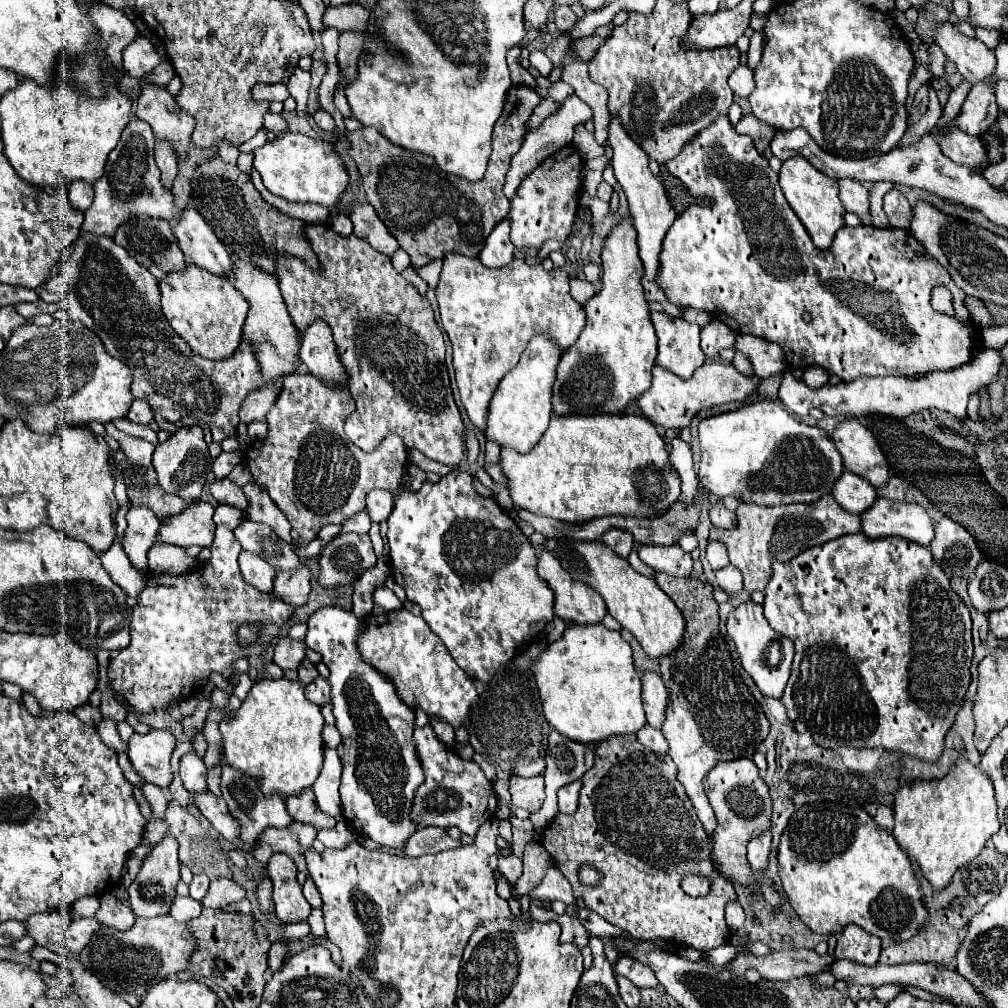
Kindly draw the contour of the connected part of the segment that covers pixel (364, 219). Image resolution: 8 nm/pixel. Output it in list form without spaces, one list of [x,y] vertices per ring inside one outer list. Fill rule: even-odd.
[[[357,204],[351,210],[349,218],[351,218],[353,226],[355,226],[353,234],[357,238],[367,240],[377,252],[383,252],[385,256],[391,256],[399,248],[399,242],[385,228],[385,224],[381,222],[381,218],[373,210],[373,206],[369,206],[369,204]]]

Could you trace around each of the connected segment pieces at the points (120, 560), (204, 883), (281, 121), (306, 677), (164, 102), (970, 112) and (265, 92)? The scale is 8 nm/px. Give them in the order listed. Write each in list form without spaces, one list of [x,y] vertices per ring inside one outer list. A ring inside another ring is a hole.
[[[115,540],[115,546],[101,556],[101,564],[109,572],[111,580],[127,596],[135,598],[139,594],[139,590],[143,590],[143,586],[145,586],[145,574],[143,572],[137,572],[137,570],[133,570],[129,566],[129,558],[123,554],[119,540]]]
[[[205,874],[195,876],[193,882],[189,884],[189,888],[191,888],[191,898],[195,898],[197,902],[201,902],[201,900],[205,898],[207,890],[209,890],[209,882],[211,882],[211,880],[209,880]]]
[[[269,112],[269,114],[263,116],[263,128],[271,130],[271,132],[275,132],[279,136],[279,134],[287,132],[287,122],[285,122],[285,118],[281,114],[271,114]]]
[[[303,658],[301,664],[299,664],[299,680],[301,680],[301,684],[303,686],[309,686],[317,676],[319,676],[317,674],[317,668],[307,658]]]
[[[145,76],[141,78],[139,86],[141,96],[137,102],[137,118],[149,122],[159,140],[171,140],[177,158],[181,160],[195,130],[193,116],[177,106],[175,98],[167,92],[165,86],[147,82]]]
[[[973,86],[961,106],[961,112],[955,120],[951,120],[947,126],[937,126],[933,130],[933,136],[937,140],[945,138],[951,128],[959,128],[971,136],[983,136],[989,126],[997,120],[997,104],[993,98],[991,86]]]
[[[257,84],[251,90],[251,96],[255,102],[283,102],[289,92],[285,84]]]

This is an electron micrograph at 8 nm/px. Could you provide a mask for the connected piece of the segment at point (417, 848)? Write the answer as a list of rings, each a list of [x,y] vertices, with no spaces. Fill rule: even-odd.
[[[433,826],[419,828],[405,842],[405,856],[423,856],[423,854],[439,854],[443,850],[453,850],[461,846],[461,840],[453,840],[445,830],[437,830]]]

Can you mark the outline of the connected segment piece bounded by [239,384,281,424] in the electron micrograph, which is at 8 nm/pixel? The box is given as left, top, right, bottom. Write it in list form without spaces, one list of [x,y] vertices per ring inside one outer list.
[[[277,384],[277,388],[275,386],[261,386],[261,388],[249,392],[245,402],[241,404],[241,410],[239,410],[241,422],[249,424],[255,420],[265,420],[265,414],[273,406],[279,390],[281,390],[281,384]]]

